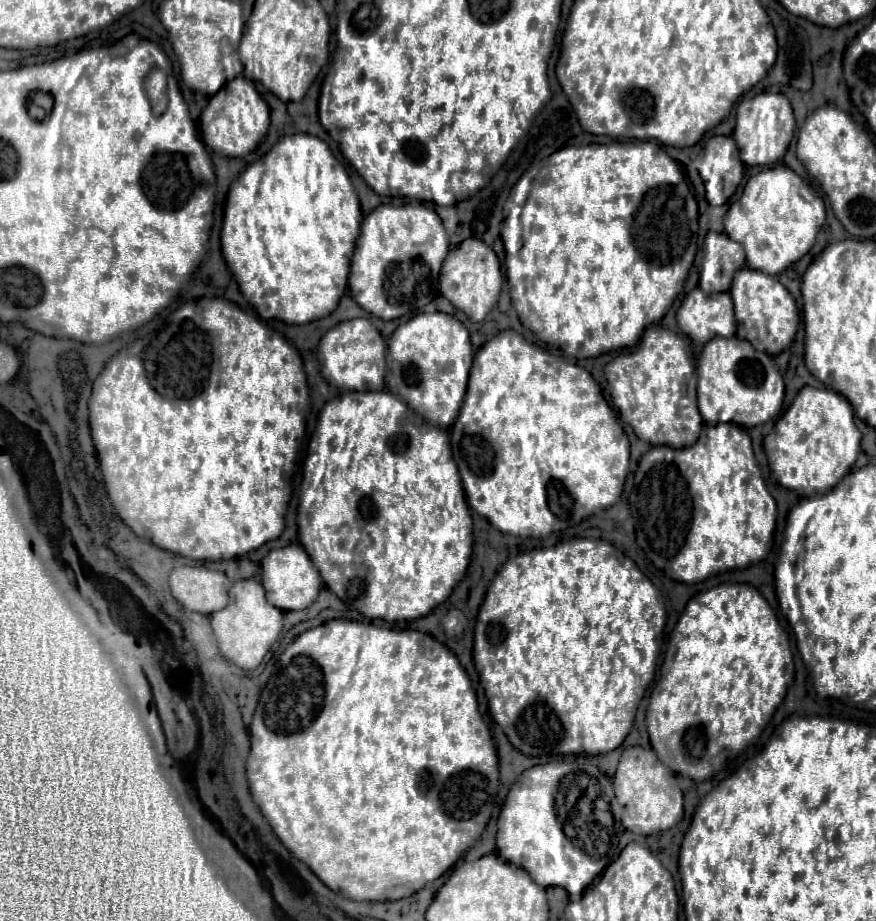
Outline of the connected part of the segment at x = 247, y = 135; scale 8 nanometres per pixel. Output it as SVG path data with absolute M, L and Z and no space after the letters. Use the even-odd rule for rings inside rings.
M238 75L228 81L208 103L200 115L200 131L206 147L226 157L244 157L256 149L262 137L268 133L270 113L266 101L258 95L252 81Z

